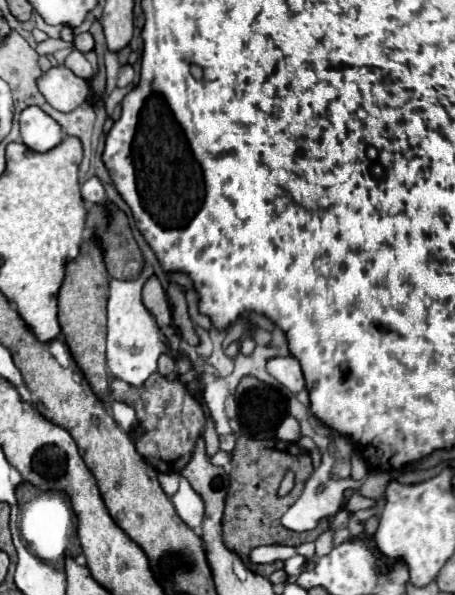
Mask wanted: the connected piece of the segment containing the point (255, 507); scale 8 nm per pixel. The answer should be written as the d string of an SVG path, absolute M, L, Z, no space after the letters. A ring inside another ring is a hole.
M241 436L235 444L233 456L231 456L231 486L227 492L227 500L225 500L225 514L223 514L223 542L229 550L235 550L243 564L269 578L275 570L283 568L283 562L277 560L273 564L253 564L249 560L249 552L257 546L263 544L285 544L285 546L297 546L303 542L313 542L317 540L317 536L321 532L325 532L329 528L329 518L321 520L317 524L317 528L309 530L309 532L293 532L287 530L281 524L281 516L283 512L301 496L305 482L309 480L309 476L313 474L313 462L307 450L303 450L299 444L295 442L283 442L283 440L255 440L255 438L247 438ZM285 472L293 472L295 474L295 486L293 492L289 492L287 496L279 498L277 496L277 488L285 476Z

